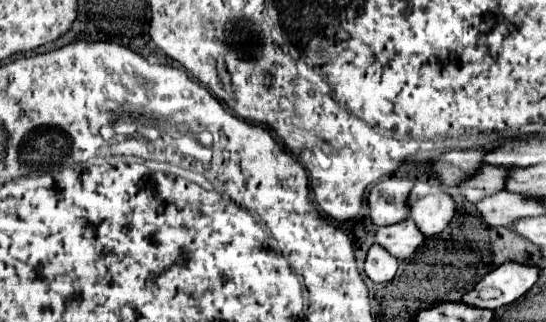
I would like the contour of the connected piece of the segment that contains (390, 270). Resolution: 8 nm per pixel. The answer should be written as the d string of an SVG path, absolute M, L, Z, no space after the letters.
M372 245L368 251L368 257L366 257L364 271L374 283L388 283L394 279L398 265L400 265L398 259L390 257L390 253L382 251L382 247Z

